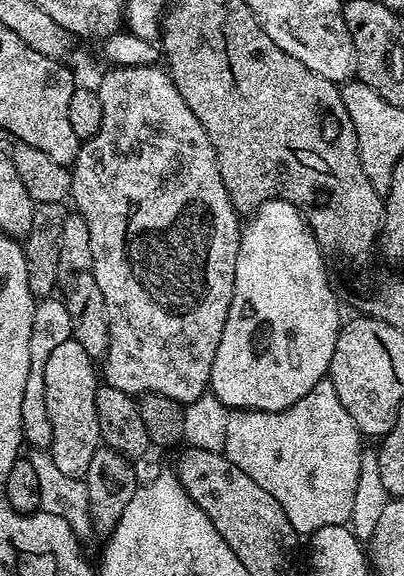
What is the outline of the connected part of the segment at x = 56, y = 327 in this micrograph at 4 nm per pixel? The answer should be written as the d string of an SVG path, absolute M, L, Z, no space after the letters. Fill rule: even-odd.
M55 296L43 298L34 311L34 327L30 335L30 375L26 375L26 388L22 390L22 431L24 440L36 451L48 451L52 448L54 427L50 427L50 410L46 407L46 359L50 351L61 343L73 340L72 319L65 302Z

